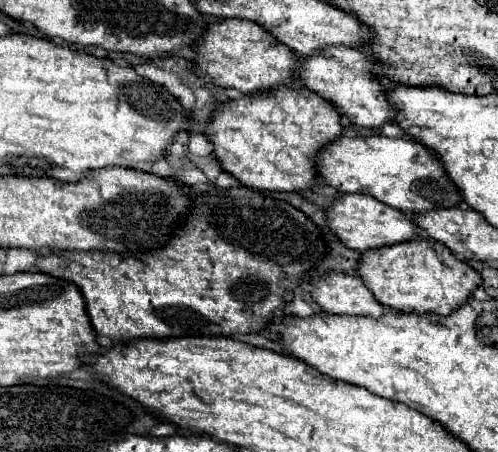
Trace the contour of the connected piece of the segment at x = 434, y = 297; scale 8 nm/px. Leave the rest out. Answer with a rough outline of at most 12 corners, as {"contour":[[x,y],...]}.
{"contour":[[424,236],[362,254],[392,310],[448,316],[482,284]]}

